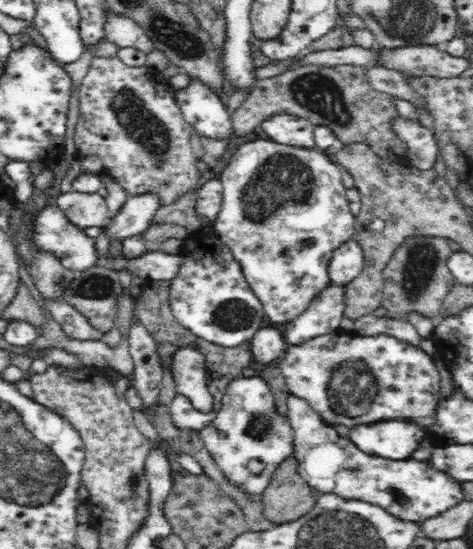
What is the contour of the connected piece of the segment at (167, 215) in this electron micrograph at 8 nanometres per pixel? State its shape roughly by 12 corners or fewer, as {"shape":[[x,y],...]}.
{"shape":[[195,190],[161,204],[151,223],[183,226],[188,234],[202,227],[194,208]]}

